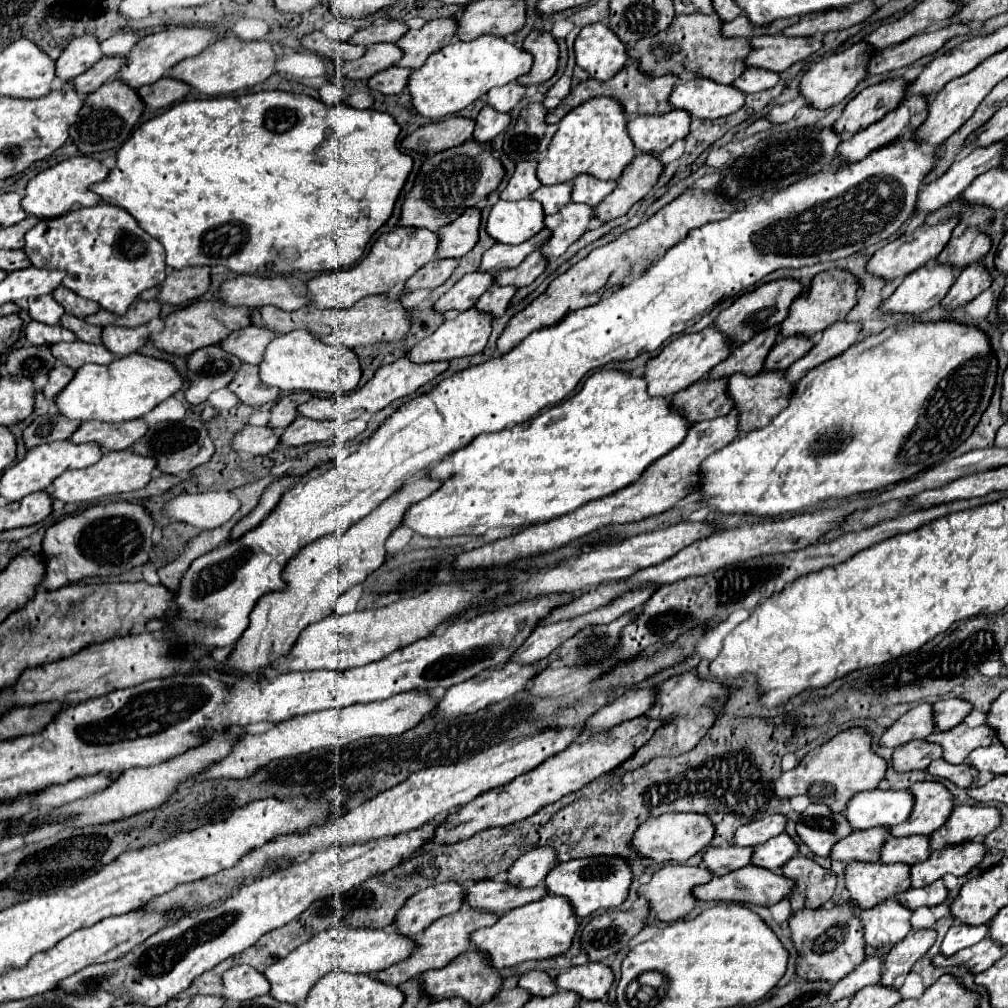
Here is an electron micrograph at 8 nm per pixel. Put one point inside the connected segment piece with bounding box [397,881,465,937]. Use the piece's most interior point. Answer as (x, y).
(423, 908)

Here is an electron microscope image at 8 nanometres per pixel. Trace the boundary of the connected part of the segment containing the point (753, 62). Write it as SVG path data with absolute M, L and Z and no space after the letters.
M765 35L751 39L753 51L747 57L749 67L763 67L769 71L785 71L797 61L805 61L809 55L823 47L823 41L817 37L787 37Z

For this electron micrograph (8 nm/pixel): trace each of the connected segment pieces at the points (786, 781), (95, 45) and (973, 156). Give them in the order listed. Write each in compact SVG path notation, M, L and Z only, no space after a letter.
M851 727L837 733L827 743L809 751L795 769L781 773L781 777L775 779L775 795L809 795L813 803L827 803L833 813L843 811L855 793L873 791L885 779L887 761L873 751L871 739L865 727Z
M91 33L75 37L57 59L57 77L67 81L71 77L77 77L83 73L83 69L91 69L95 61L103 59L103 51L99 45L99 39Z
M1003 141L993 143L991 147L985 147L985 149L973 149L969 155L957 159L947 169L947 173L941 175L937 181L921 185L921 189L917 193L917 203L915 203L915 209L913 209L913 217L931 215L939 207L947 205L955 197L959 197L959 193L963 193L963 189L977 175L981 175L981 173L985 173L993 167L999 167L1003 151L1005 151Z

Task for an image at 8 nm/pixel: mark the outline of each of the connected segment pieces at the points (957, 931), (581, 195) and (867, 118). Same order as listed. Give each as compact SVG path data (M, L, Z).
M955 923L947 931L947 935L945 935L943 943L941 943L941 953L943 955L953 955L959 949L965 949L965 947L971 947L971 945L979 943L981 939L987 937L987 933L989 933L989 925L987 923L985 925L979 925L979 927Z
M579 175L579 177L575 177L575 181L571 181L571 185L573 185L571 201L597 207L615 189L617 181L599 181L597 177Z
M887 79L863 89L845 105L841 117L833 123L831 129L835 133L849 135L867 129L871 123L881 121L889 111L899 105L905 87L907 83L903 79Z

